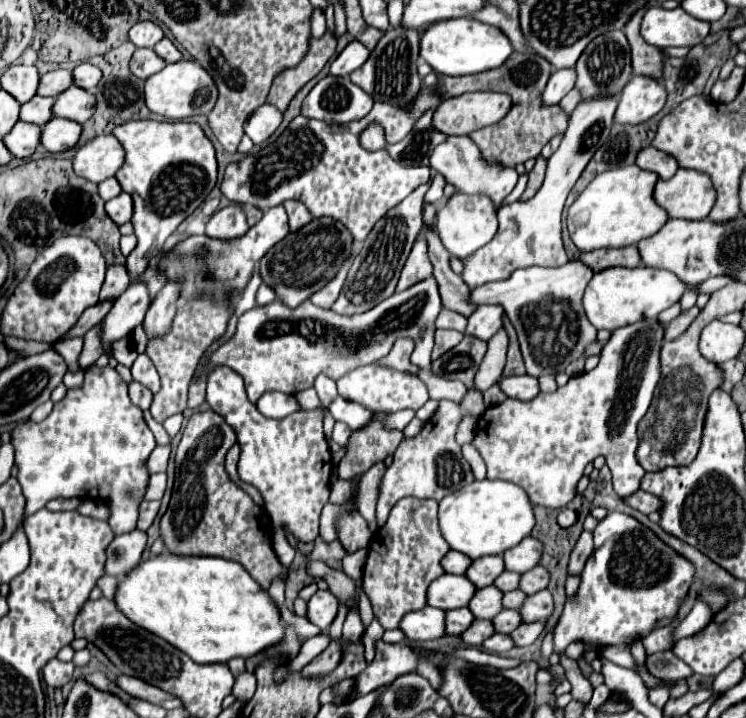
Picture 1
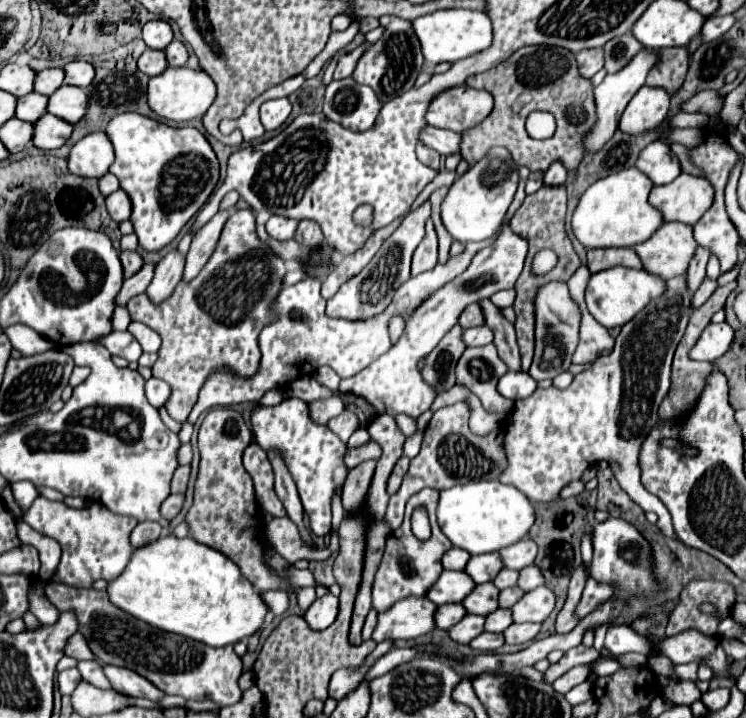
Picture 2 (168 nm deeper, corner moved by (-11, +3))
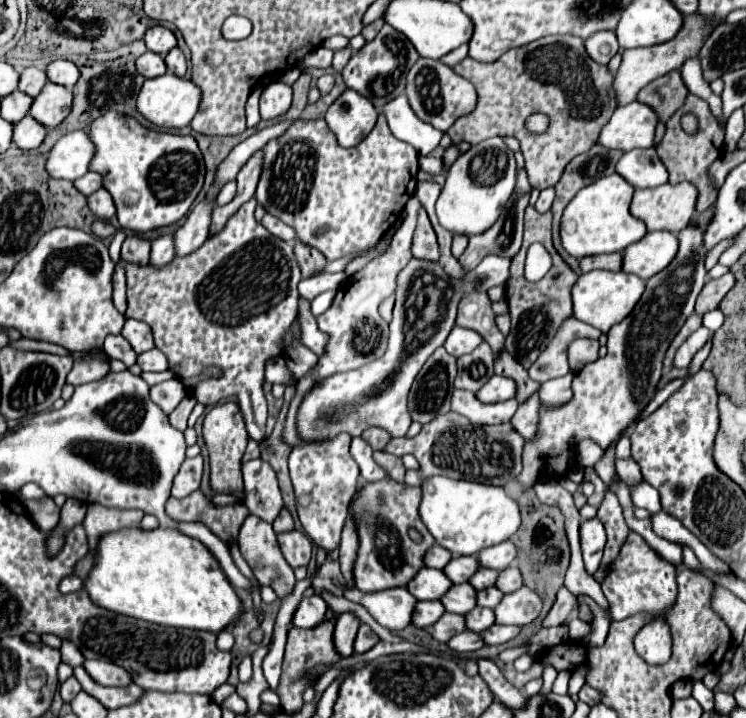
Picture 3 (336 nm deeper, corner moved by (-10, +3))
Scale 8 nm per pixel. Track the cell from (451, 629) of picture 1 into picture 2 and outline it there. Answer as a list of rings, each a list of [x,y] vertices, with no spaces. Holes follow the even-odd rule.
[[[451,604],[451,606],[439,606],[439,614],[437,614],[437,626],[443,630],[449,630],[451,626],[455,626],[457,622],[463,620],[463,616],[467,614],[463,604]]]

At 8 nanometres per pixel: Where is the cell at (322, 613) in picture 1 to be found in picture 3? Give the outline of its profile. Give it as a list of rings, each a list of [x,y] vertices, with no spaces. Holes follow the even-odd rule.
[[[320,596],[302,598],[302,602],[294,612],[292,624],[298,628],[314,628],[324,620],[324,614],[326,614],[326,602]]]

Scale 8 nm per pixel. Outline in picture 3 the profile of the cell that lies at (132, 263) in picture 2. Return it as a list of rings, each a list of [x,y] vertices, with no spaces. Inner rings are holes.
[[[126,236],[122,244],[122,258],[130,258],[130,262],[148,262],[150,260],[150,240],[140,236]]]

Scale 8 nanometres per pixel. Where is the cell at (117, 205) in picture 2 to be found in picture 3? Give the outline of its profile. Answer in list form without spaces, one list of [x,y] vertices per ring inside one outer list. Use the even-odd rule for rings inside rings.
[[[104,188],[96,190],[96,192],[90,194],[86,200],[88,200],[88,208],[92,210],[92,214],[98,216],[98,218],[102,218],[102,220],[108,220],[108,218],[112,218],[112,216],[116,214],[114,202],[112,202],[110,194],[106,194]]]

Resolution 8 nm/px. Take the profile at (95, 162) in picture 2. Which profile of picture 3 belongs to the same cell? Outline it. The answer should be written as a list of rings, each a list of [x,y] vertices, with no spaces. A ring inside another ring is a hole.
[[[84,130],[64,134],[46,158],[46,172],[52,178],[76,180],[88,172],[90,158],[94,156],[94,144],[86,138]]]

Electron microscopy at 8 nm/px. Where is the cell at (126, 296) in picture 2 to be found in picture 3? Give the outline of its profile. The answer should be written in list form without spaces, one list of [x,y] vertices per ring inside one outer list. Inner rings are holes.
[[[164,234],[152,242],[150,262],[154,262],[154,266],[164,266],[164,262],[174,258],[174,252],[174,234]]]

